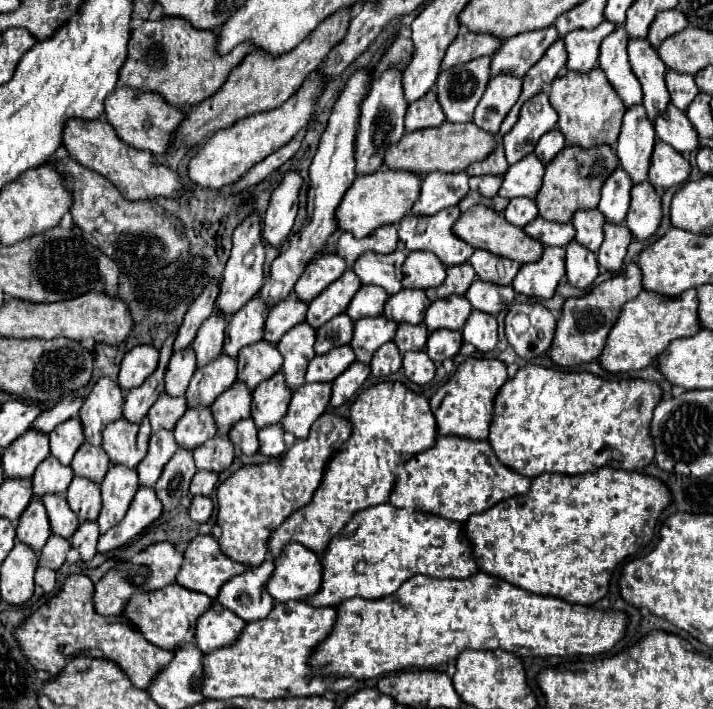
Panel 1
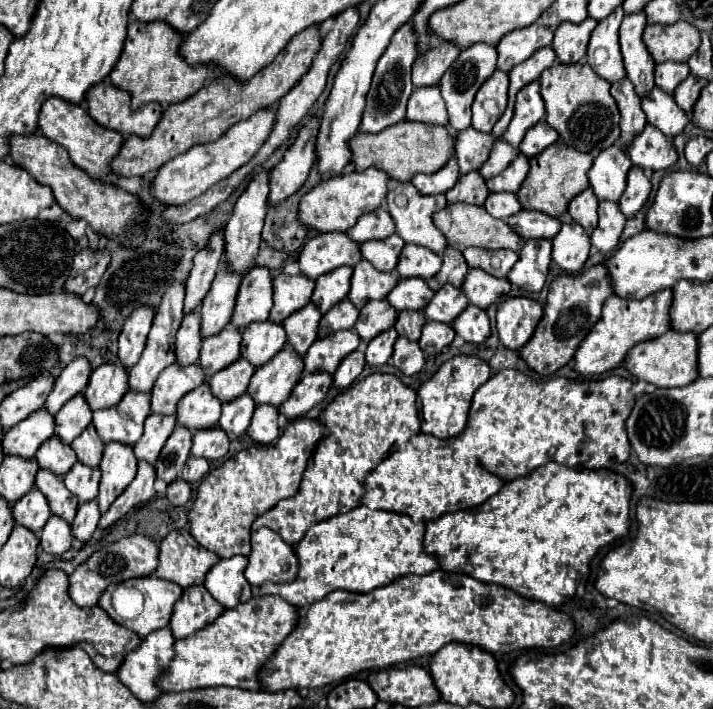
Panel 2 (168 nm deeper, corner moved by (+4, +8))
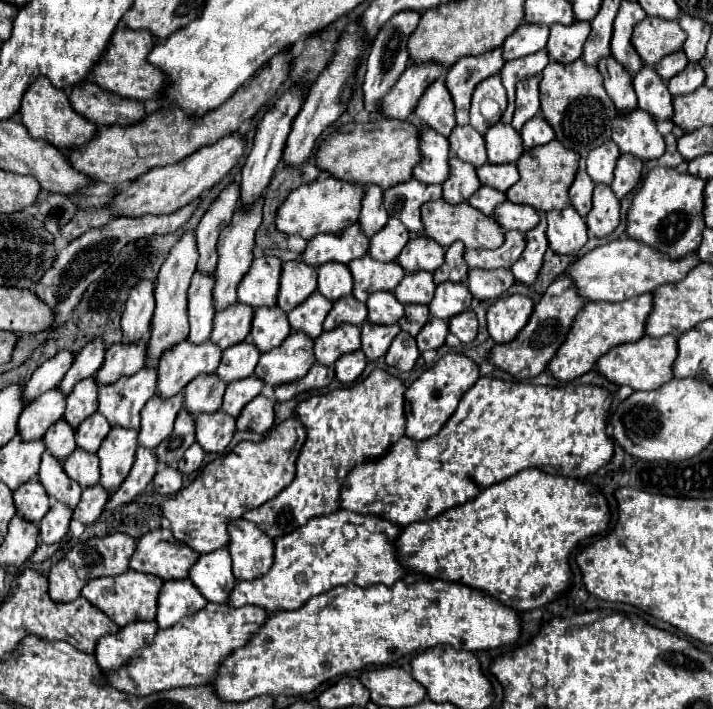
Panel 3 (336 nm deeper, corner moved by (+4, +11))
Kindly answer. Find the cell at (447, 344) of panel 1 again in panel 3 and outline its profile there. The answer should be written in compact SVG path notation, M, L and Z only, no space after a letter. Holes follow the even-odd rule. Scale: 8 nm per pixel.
M438 318L430 319L430 321L422 327L422 333L416 335L418 349L420 349L420 351L438 349L440 345L444 345L446 335L448 335L448 323Z

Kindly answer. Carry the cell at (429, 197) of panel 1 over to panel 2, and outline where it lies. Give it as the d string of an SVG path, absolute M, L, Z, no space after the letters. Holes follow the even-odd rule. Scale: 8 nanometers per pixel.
M452 158L444 168L440 168L438 172L434 174L418 174L412 178L412 184L418 188L418 192L422 194L444 194L448 192L460 178L460 172L458 172L458 164L456 160Z

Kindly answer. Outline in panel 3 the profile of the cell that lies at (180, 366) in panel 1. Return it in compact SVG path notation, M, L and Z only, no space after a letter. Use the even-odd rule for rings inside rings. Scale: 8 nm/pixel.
M196 271L188 289L188 313L190 313L190 335L192 343L202 343L212 333L214 319L214 273Z

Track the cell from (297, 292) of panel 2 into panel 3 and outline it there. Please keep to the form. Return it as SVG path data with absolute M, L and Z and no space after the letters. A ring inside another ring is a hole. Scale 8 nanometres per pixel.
M288 261L288 263L284 263L282 277L280 277L278 307L282 311L290 313L312 291L316 291L316 269L306 265L304 261Z

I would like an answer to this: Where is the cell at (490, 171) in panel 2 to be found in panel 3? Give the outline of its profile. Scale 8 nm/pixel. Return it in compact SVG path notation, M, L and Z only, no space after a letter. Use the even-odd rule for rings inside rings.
M502 121L494 123L486 135L488 163L516 163L524 153L522 137L512 125L502 125Z

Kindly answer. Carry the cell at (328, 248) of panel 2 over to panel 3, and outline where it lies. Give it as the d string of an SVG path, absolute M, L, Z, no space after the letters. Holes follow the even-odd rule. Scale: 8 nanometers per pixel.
M360 223L350 225L340 233L320 233L308 241L302 261L312 267L320 267L328 261L350 263L352 259L364 257L370 249L370 239L362 233Z

